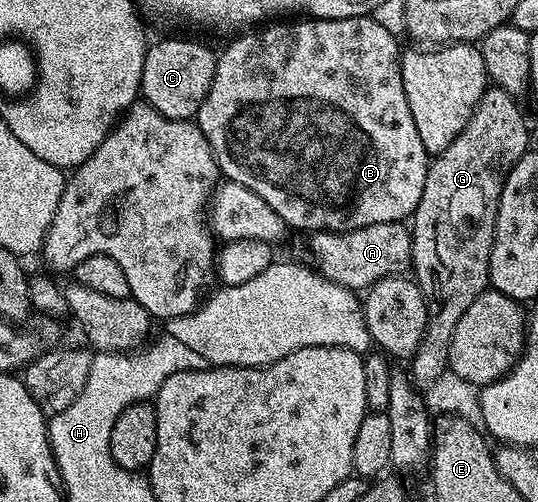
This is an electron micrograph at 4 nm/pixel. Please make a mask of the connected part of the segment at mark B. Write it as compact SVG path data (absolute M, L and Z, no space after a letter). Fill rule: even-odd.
M373 16L282 20L277 24L263 25L253 32L239 34L242 35L226 51L218 54L216 76L212 76L212 88L208 88L208 96L204 96L204 104L200 104L196 115L197 124L204 132L210 151L218 161L219 171L229 181L244 184L244 188L256 192L256 196L260 196L260 200L264 200L264 204L268 204L268 208L272 208L272 212L276 212L276 216L284 219L287 227L293 229L295 226L298 230L306 230L305 232L337 232L355 230L372 224L405 223L420 204L420 196L424 196L428 155L420 140L420 132L416 132L416 120L412 120L412 112L404 96L400 45L398 46L396 40L398 38L378 24Z

